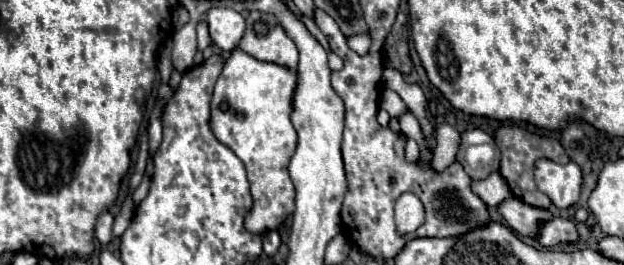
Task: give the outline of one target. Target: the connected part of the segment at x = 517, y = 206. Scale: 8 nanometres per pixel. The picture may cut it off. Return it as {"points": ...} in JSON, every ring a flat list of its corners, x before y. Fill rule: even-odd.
{"points":[[519,199,503,201,499,205,499,213,507,219,513,231,517,231,519,235,527,235,527,237,539,235,539,225,543,221,553,219,553,213,549,209,535,209,533,205,527,205]]}

